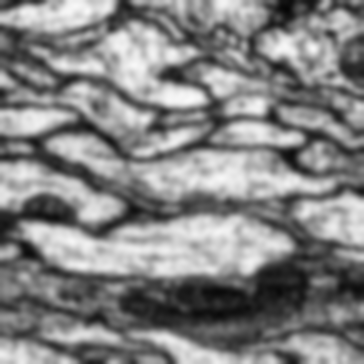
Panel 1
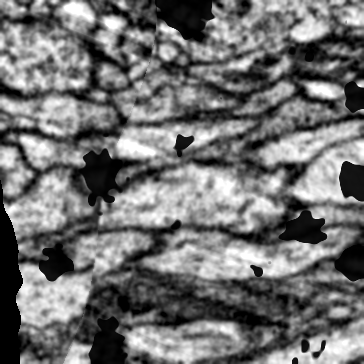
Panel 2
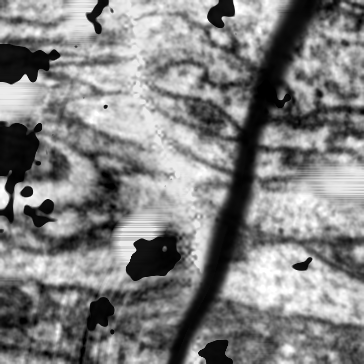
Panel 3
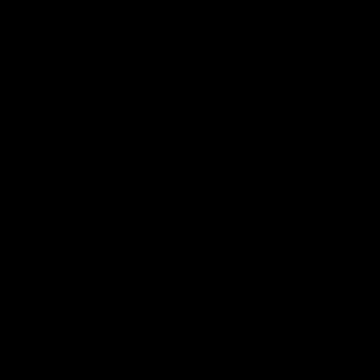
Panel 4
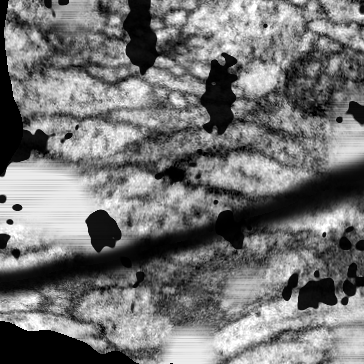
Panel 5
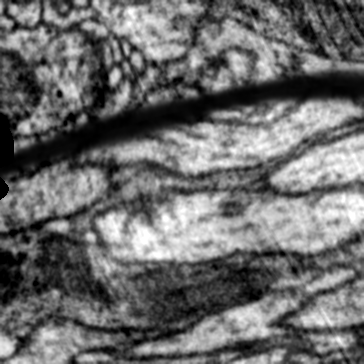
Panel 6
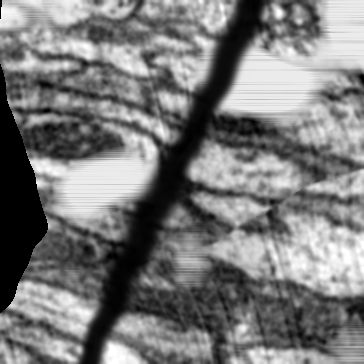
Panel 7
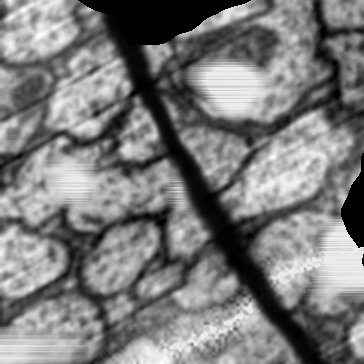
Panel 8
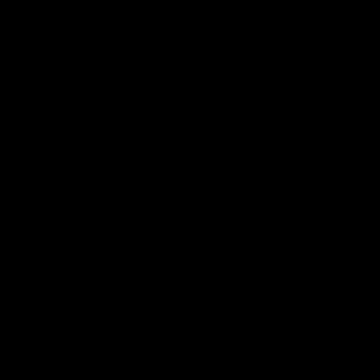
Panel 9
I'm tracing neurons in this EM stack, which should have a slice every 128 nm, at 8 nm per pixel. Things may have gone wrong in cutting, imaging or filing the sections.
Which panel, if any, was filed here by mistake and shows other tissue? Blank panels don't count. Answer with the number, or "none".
8

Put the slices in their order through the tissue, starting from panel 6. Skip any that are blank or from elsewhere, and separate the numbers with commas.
6, 1, 3, 7, 2, 5

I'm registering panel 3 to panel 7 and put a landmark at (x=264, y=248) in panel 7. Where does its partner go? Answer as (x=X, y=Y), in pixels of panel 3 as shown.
(x=286, y=286)

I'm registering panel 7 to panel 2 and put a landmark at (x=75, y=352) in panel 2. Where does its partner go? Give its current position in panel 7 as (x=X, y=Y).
(x=307, y=363)

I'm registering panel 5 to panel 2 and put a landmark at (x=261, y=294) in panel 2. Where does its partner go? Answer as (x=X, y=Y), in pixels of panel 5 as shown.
(x=223, y=261)

